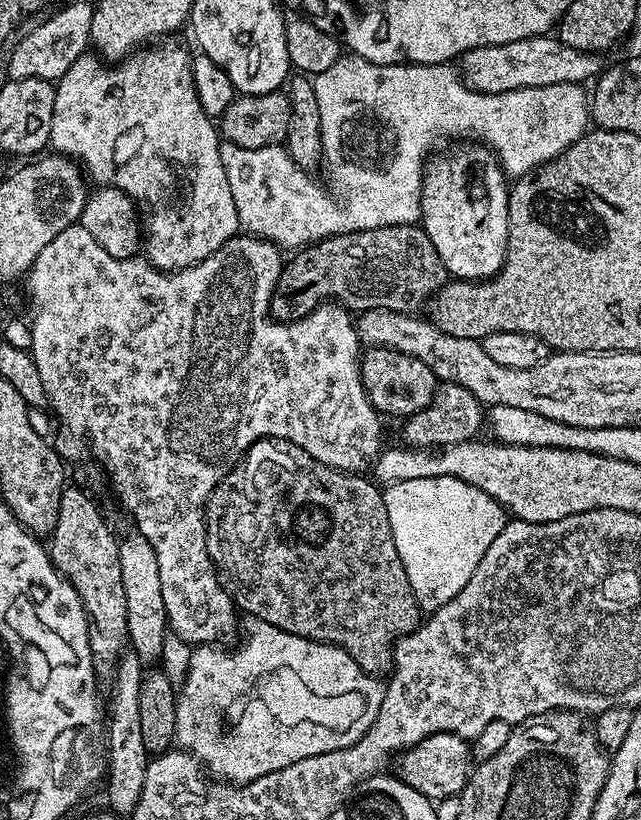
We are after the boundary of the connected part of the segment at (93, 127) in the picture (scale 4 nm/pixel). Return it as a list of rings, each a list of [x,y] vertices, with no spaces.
[[[168,38],[165,39],[159,46],[145,47],[143,50],[137,51],[135,54],[129,54],[125,56],[124,59],[119,61],[119,63],[117,63],[115,66],[109,66],[103,59],[101,59],[99,55],[96,54],[85,54],[79,56],[78,59],[76,59],[74,62],[74,66],[70,66],[70,70],[66,70],[66,74],[64,75],[63,80],[55,81],[56,93],[54,94],[54,122],[50,122],[51,147],[55,149],[59,155],[69,157],[79,162],[82,165],[83,171],[86,173],[87,179],[91,181],[91,183],[93,180],[93,185],[117,188],[118,190],[125,192],[129,198],[137,202],[143,202],[143,200],[152,200],[152,204],[146,205],[145,208],[143,205],[142,208],[142,252],[148,263],[153,264],[154,267],[160,269],[161,272],[176,272],[180,268],[185,268],[186,266],[194,266],[198,262],[202,262],[202,258],[206,258],[210,254],[214,254],[219,248],[224,246],[224,243],[229,240],[231,236],[237,235],[237,233],[241,231],[240,219],[238,218],[238,210],[234,206],[234,194],[230,194],[230,182],[226,178],[226,166],[222,166],[222,162],[219,160],[222,137],[218,131],[217,125],[214,123],[213,117],[207,116],[202,110],[202,106],[198,102],[198,94],[194,90],[194,74],[192,73],[193,53],[191,51],[187,52],[187,50],[184,49],[182,45],[175,44],[174,41],[175,39]]]

